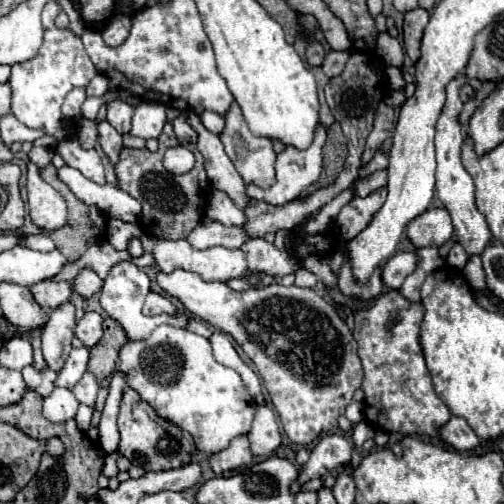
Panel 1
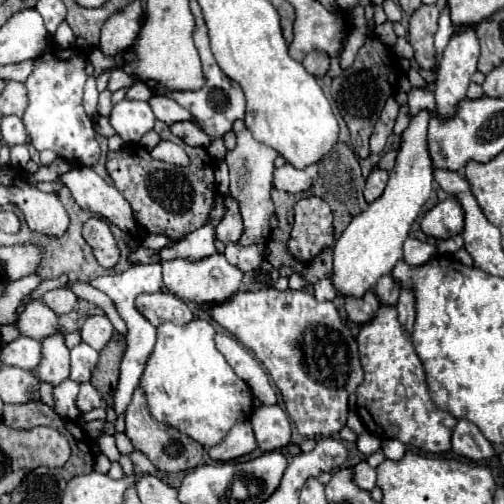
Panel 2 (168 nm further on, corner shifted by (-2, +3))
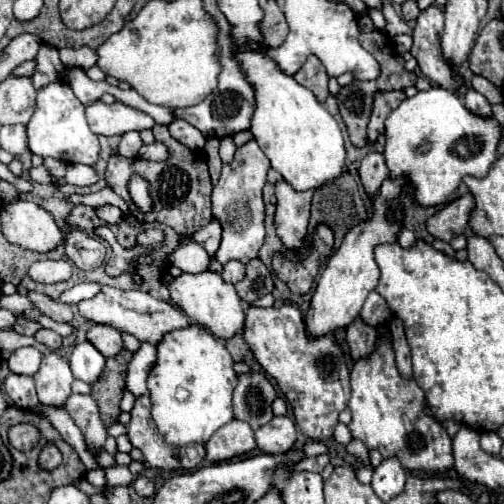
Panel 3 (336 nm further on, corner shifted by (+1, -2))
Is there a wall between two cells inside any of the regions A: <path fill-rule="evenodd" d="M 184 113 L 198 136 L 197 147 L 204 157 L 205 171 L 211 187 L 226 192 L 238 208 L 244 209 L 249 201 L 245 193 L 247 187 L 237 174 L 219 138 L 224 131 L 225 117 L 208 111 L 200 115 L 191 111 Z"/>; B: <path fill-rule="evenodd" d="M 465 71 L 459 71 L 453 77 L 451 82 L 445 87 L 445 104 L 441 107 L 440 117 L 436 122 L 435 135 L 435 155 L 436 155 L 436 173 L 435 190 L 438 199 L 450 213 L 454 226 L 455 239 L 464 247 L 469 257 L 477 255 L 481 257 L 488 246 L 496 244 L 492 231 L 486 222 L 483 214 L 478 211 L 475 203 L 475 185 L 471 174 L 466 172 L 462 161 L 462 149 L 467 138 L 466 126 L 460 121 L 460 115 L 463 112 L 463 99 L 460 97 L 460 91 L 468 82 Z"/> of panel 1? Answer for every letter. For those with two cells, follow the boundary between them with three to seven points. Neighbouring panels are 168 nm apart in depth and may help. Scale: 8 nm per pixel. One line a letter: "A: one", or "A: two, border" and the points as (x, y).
A: two, border (199, 115), (201, 122), (218, 137)
B: one

